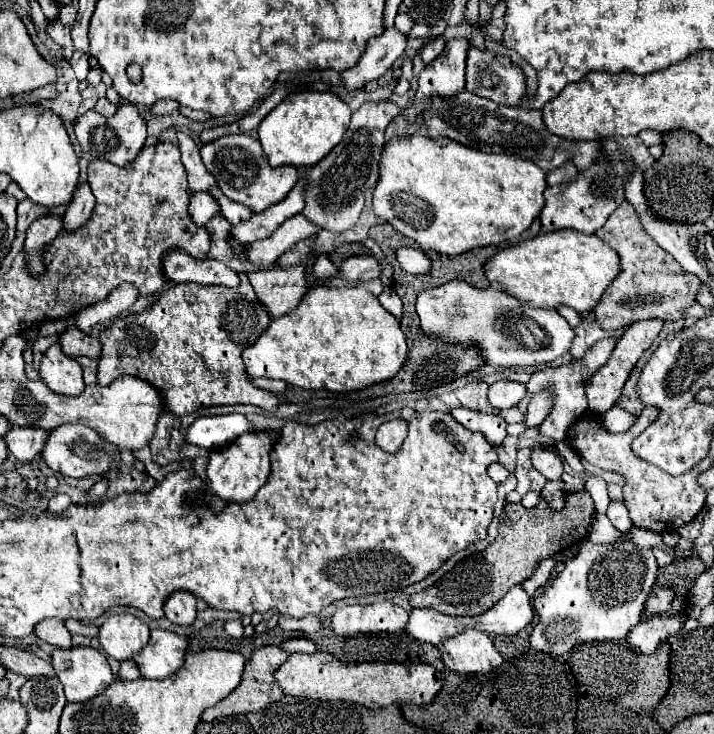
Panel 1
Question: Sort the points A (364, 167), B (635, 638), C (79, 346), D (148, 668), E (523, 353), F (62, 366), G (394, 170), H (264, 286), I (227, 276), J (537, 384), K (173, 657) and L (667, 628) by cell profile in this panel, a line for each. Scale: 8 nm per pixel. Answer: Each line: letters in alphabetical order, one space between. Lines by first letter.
A
B L
C
D K
E
F
G
H
I
J

